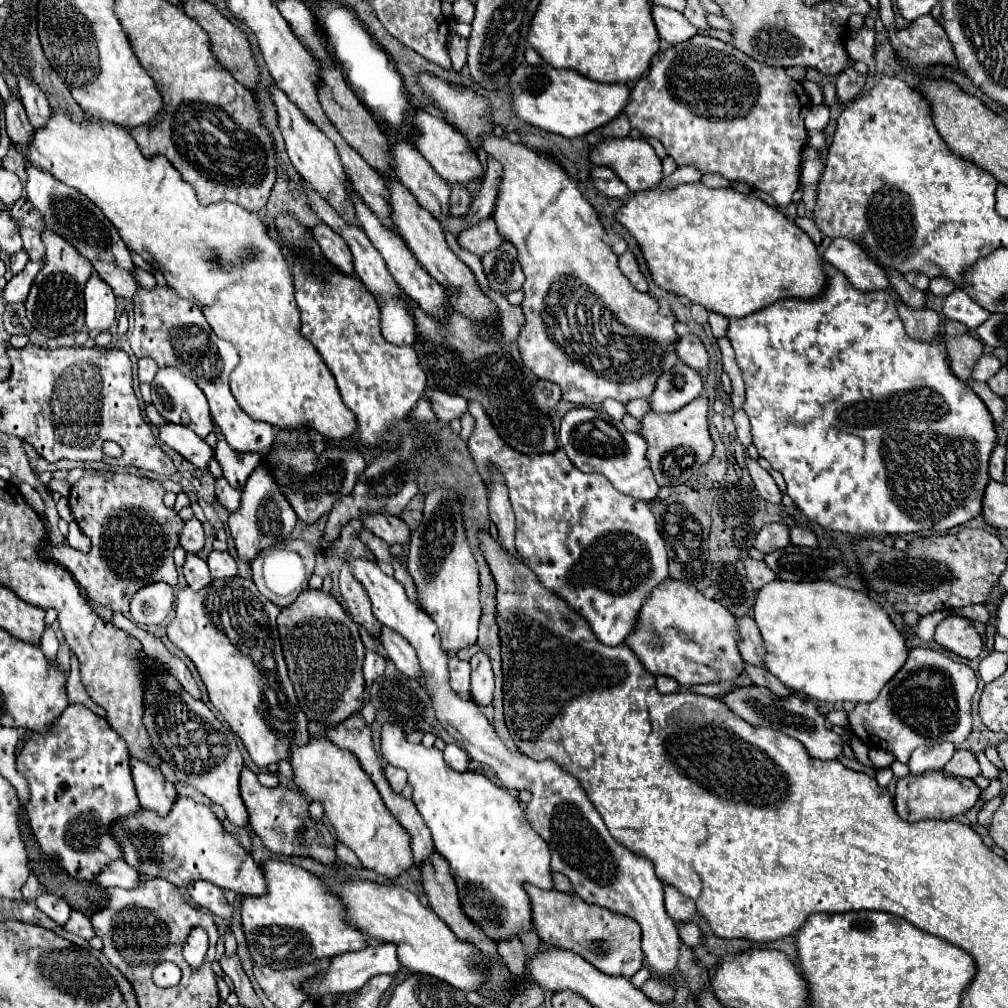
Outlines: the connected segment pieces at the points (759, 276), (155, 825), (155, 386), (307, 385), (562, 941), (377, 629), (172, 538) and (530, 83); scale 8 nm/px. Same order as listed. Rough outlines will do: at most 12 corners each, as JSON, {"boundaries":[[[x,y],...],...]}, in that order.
{"boundaries":[[[636,192],[652,280],[744,318],[818,298],[810,236],[754,194]],[[208,806],[112,826],[124,860],[178,888],[268,890],[260,864]],[[176,366],[152,380],[166,422],[200,438],[214,430],[204,392]],[[52,110],[26,156],[202,308],[250,418],[356,432],[256,212],[126,128]],[[526,886],[534,930],[608,976],[644,962],[640,926]],[[348,568],[340,590],[352,620],[372,638],[382,624],[372,616],[368,594]],[[86,476],[70,488],[88,554],[46,546],[90,594],[178,584],[182,518],[158,480]],[[520,66],[512,112],[564,138],[622,114],[630,88]]]}

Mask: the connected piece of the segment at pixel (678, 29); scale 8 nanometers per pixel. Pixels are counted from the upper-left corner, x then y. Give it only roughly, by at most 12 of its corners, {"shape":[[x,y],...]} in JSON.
{"shape":[[654,6],[660,38],[680,44],[698,34],[682,12]]}

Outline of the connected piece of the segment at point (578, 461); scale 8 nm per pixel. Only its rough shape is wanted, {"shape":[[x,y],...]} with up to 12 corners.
{"shape":[[574,408],[560,444],[582,472],[654,500],[646,440],[604,410]]}

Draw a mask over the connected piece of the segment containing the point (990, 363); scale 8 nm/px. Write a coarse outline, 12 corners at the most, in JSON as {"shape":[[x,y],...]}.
{"shape":[[982,354],[972,366],[972,378],[986,382],[996,370],[1000,360]]}

